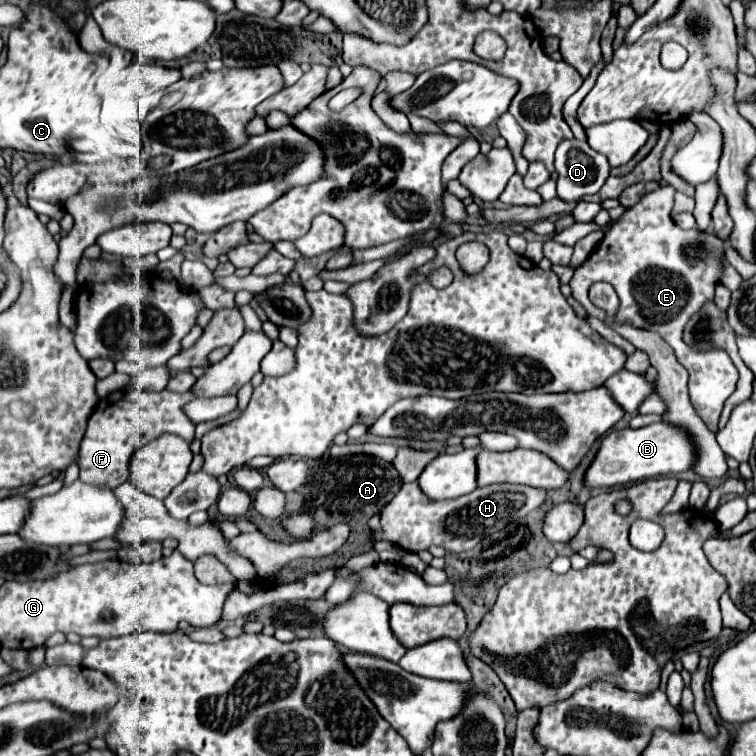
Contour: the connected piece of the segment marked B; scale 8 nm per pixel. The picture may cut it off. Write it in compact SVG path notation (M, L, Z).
M667 422L649 424L645 428L623 428L609 432L601 446L585 470L583 486L587 488L611 488L621 486L637 480L647 480L653 476L665 476L665 474L679 474L693 466L695 460L695 446L691 444L685 430L679 430L675 426L667 426Z

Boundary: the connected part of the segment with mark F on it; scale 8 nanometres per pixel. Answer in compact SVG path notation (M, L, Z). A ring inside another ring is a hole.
M123 388L107 398L101 398L95 406L89 426L85 432L85 438L81 442L79 450L79 480L85 484L105 486L105 488L117 488L123 480L129 478L129 460L135 452L137 444L147 444L161 434L177 434L183 440L191 442L195 438L195 424L189 420L189 416L183 412L183 406L191 402L195 394L183 392L149 392L149 390L137 390L137 388Z

